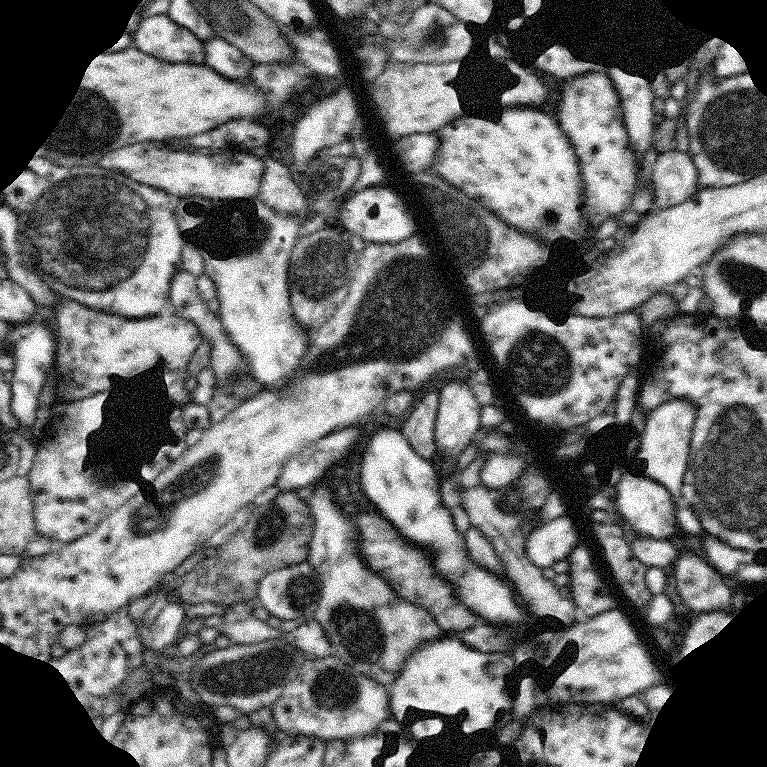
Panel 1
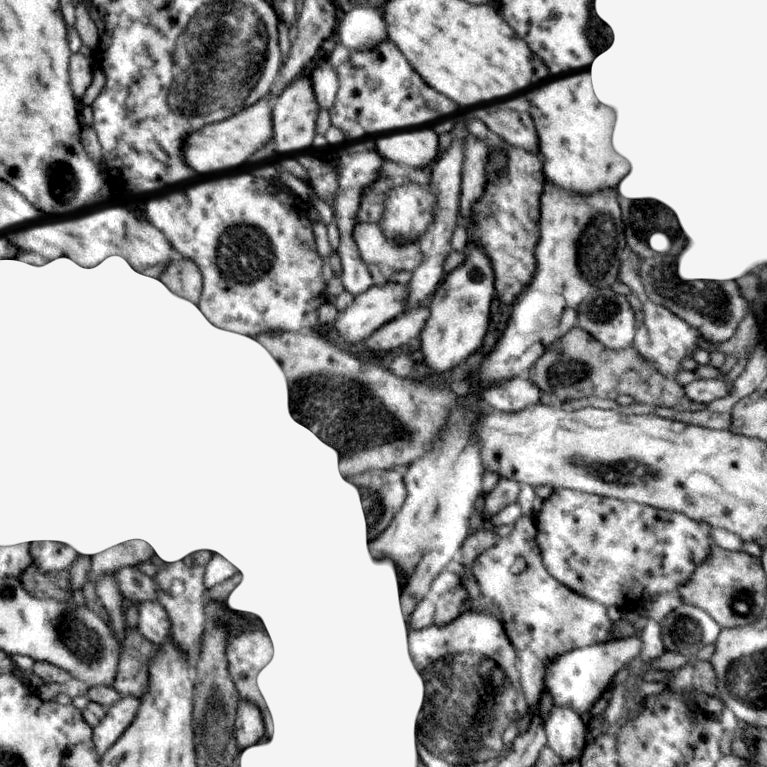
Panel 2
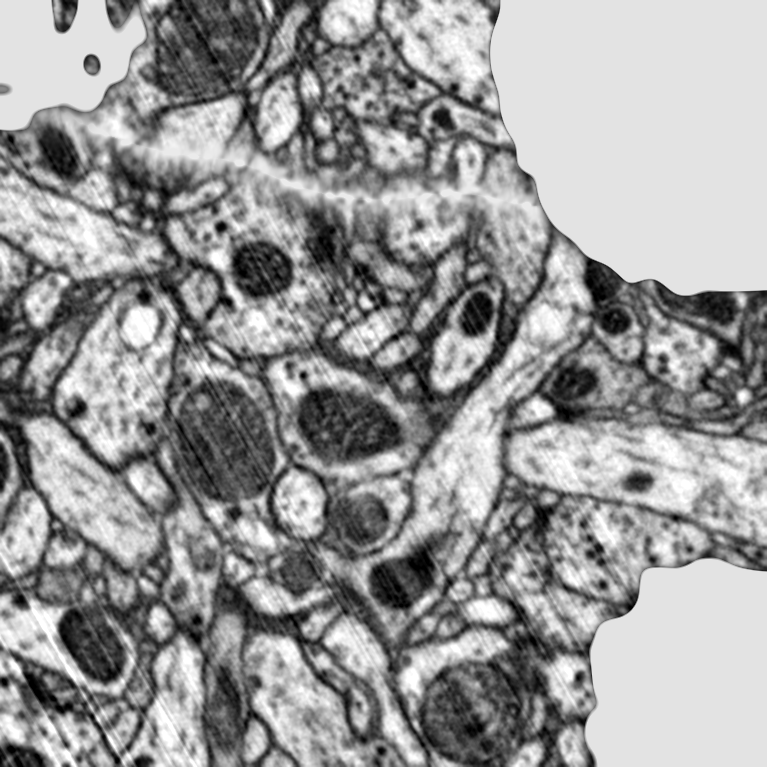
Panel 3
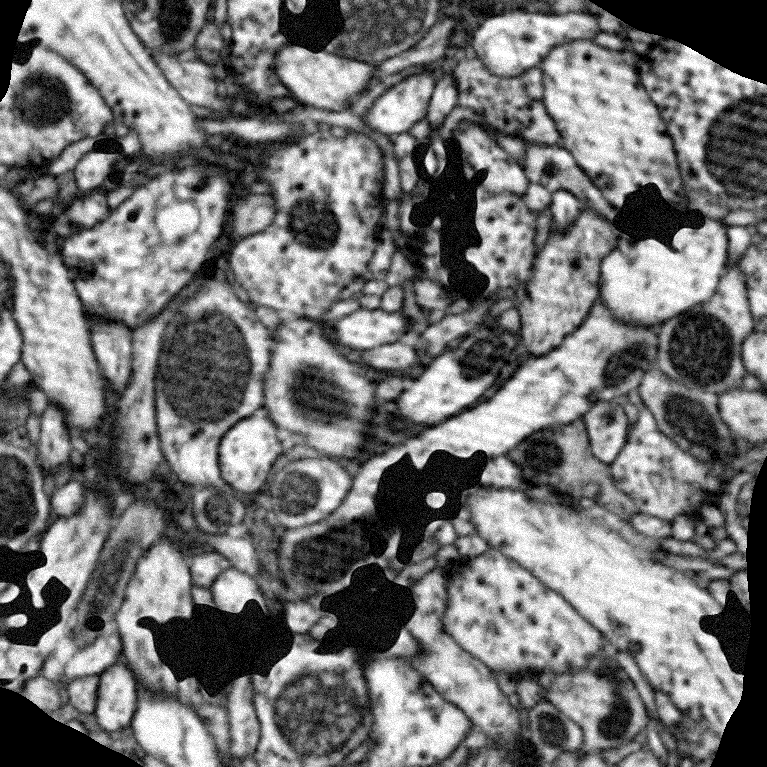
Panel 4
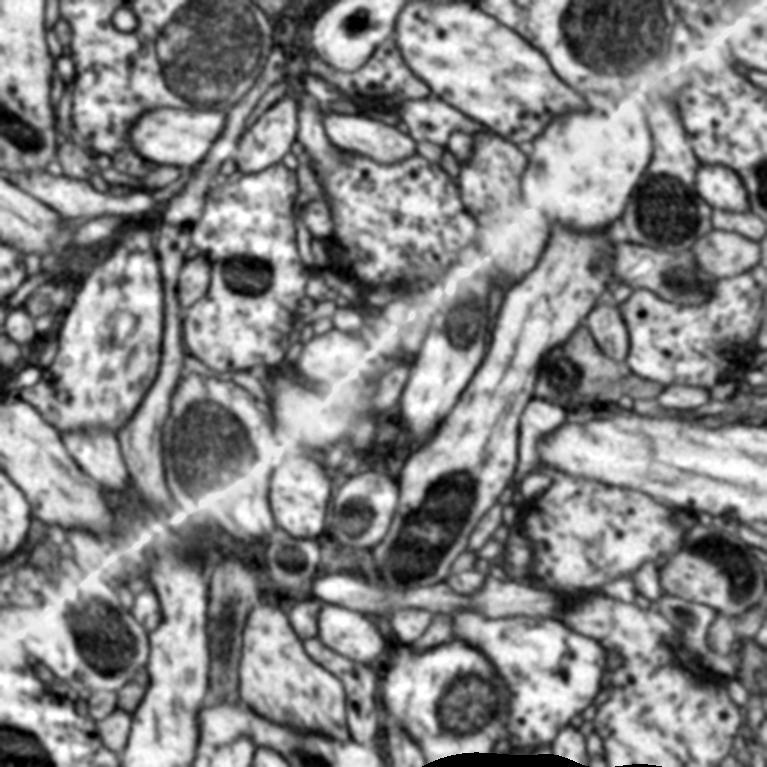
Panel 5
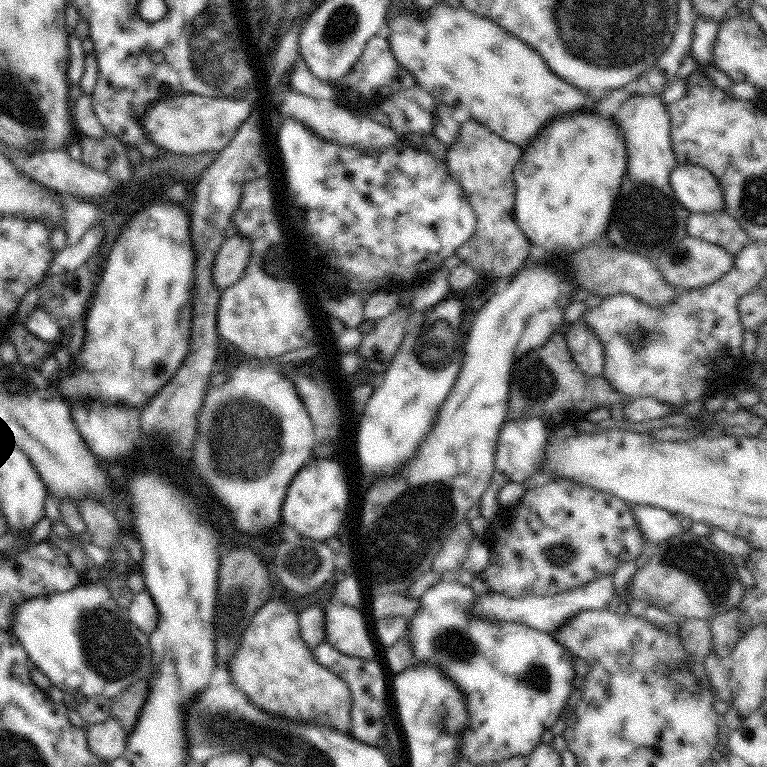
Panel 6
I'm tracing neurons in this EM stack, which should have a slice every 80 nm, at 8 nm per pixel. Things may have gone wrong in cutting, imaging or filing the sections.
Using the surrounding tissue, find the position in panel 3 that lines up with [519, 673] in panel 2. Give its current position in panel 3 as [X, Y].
[530, 679]

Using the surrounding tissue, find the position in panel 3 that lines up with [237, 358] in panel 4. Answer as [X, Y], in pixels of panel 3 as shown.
[250, 423]

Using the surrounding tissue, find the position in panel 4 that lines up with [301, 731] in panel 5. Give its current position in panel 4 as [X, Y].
[153, 668]

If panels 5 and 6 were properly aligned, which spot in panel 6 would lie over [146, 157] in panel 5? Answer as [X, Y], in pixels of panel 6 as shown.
[173, 146]

